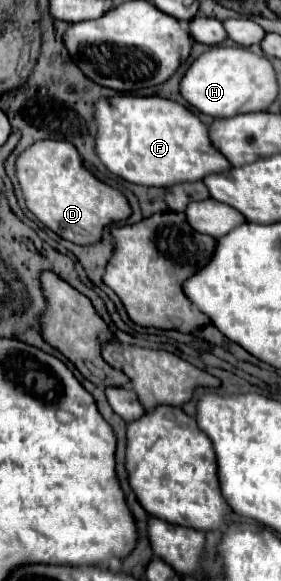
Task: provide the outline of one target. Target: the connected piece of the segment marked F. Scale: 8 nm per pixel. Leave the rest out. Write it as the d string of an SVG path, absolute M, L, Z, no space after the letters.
M116 93L114 97L102 97L94 101L94 121L96 121L96 155L104 163L104 167L130 181L136 185L146 185L146 187L168 187L172 183L182 183L182 181L200 181L210 173L218 173L230 167L226 157L218 153L210 139L208 139L208 125L204 125L192 111L186 107L162 99L162 97L138 97L138 95L128 95L128 93Z

